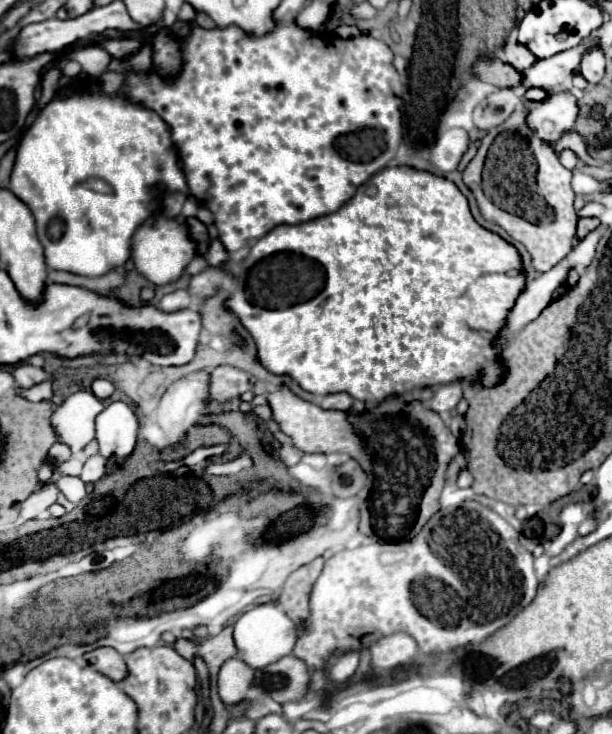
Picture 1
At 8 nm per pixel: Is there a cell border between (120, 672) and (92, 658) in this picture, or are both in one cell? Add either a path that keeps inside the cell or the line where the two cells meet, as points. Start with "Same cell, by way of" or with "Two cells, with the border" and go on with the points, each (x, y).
Same cell, by way of (96, 653)

